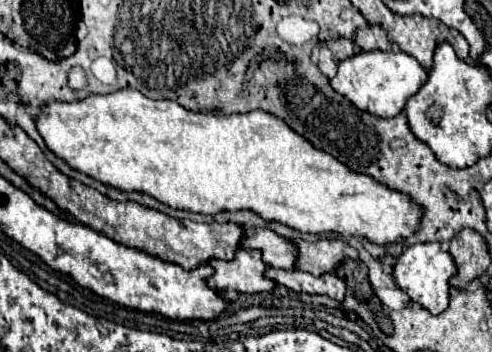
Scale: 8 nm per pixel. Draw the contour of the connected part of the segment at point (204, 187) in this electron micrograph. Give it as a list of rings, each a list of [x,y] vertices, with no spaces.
[[[120,89],[108,95],[90,95],[76,103],[50,103],[36,117],[36,127],[46,145],[72,169],[122,191],[148,193],[172,209],[208,215],[250,209],[266,221],[276,221],[302,233],[334,231],[360,235],[378,245],[410,237],[422,217],[422,209],[406,195],[380,185],[368,175],[350,171],[338,159],[294,133],[282,119],[264,111],[244,115],[194,113],[176,101],[156,101],[136,89]]]

